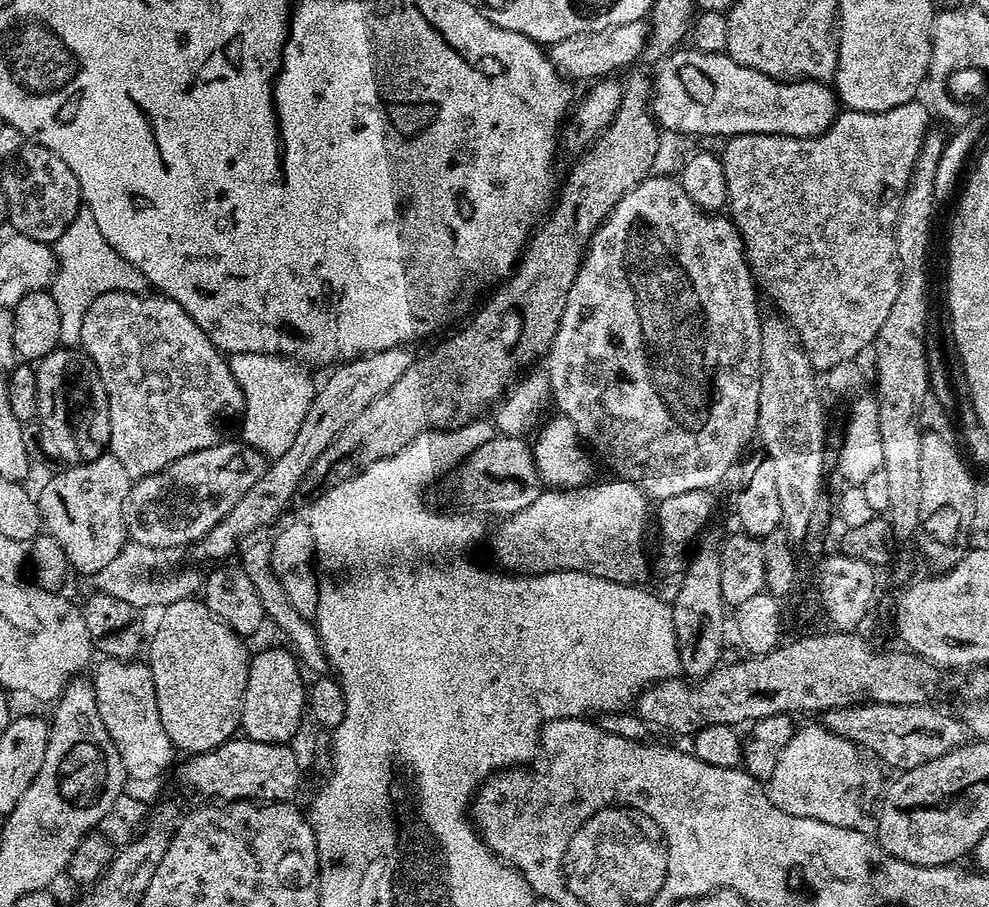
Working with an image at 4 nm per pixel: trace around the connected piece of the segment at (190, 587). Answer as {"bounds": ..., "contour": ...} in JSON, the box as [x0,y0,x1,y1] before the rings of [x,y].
{"bounds":[94,543,202,610],"contour":[[[127,543],[124,549],[102,570],[94,573],[95,591],[113,595],[133,605],[137,610],[143,608],[163,609],[165,604],[195,597],[202,588],[201,573],[192,568],[168,568],[176,560],[177,553],[167,548],[151,548],[141,544]]]}

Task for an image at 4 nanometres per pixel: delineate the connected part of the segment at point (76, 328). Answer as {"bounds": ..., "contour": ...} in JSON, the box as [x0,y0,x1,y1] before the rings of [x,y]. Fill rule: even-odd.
{"bounds":[50,210,149,348],"contour":[[[82,210],[74,218],[74,222],[70,222],[70,226],[66,226],[66,232],[62,234],[62,238],[58,238],[55,242],[54,251],[56,275],[52,278],[50,291],[54,302],[58,302],[58,314],[62,322],[58,334],[60,344],[65,348],[75,348],[79,345],[82,318],[90,302],[94,302],[94,298],[107,292],[144,294],[149,291],[149,282],[140,273],[138,266],[126,262],[126,258],[122,258],[122,254],[118,254],[118,250],[114,250],[114,246],[106,242],[106,238],[102,238],[102,230],[98,230],[98,222],[94,222],[94,214],[86,210]]]}

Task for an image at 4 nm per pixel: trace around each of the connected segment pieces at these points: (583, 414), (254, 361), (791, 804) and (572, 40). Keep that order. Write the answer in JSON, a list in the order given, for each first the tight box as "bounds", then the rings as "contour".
[{"bounds":[546,174,762,502],"contour":[[[653,174],[648,179],[643,180],[634,190],[630,190],[630,194],[626,194],[626,198],[622,198],[622,202],[618,202],[618,206],[614,206],[611,214],[604,219],[604,224],[595,235],[592,236],[592,243],[588,246],[588,251],[584,253],[584,261],[578,270],[578,278],[574,278],[574,286],[570,290],[570,298],[566,298],[566,310],[562,314],[562,322],[558,326],[558,334],[552,343],[552,349],[549,350],[546,357],[546,375],[550,386],[552,387],[552,399],[555,407],[568,418],[576,428],[581,441],[593,453],[597,452],[606,463],[612,467],[611,475],[617,480],[625,480],[634,486],[638,486],[638,490],[642,490],[645,496],[653,501],[659,502],[666,498],[674,498],[674,494],[686,494],[686,490],[712,490],[724,480],[724,475],[731,470],[736,464],[736,459],[744,452],[744,447],[757,435],[757,424],[759,422],[759,388],[760,388],[760,371],[762,371],[762,330],[761,321],[762,313],[756,305],[756,296],[758,297],[758,289],[755,280],[752,279],[752,272],[748,268],[748,258],[744,250],[744,239],[740,237],[740,232],[732,223],[731,219],[724,214],[709,214],[703,208],[699,208],[690,198],[690,194],[686,194],[686,190],[679,182],[679,179],[668,176],[659,176]]]},{"bounds":[228,352,317,450],"contour":[[[233,352],[228,365],[244,395],[244,443],[261,450],[288,448],[294,442],[308,407],[316,396],[317,385],[312,385],[311,378],[297,361],[283,356]]]},{"bounds":[766,727,864,828],"contour":[[[797,727],[778,758],[778,766],[774,766],[774,774],[766,782],[768,797],[786,814],[855,828],[861,823],[860,795],[864,792],[864,764],[860,756],[861,749],[829,728]]]},{"bounds":[550,19,649,82],"contour":[[[642,19],[626,22],[622,26],[614,26],[606,30],[585,32],[583,36],[571,36],[551,45],[550,59],[560,73],[573,81],[592,82],[597,78],[608,78],[616,74],[619,68],[624,68],[627,64],[634,63],[636,59],[639,61],[643,57],[649,31],[649,21]]]}]

